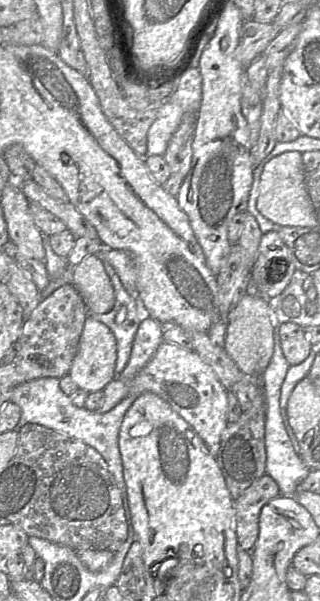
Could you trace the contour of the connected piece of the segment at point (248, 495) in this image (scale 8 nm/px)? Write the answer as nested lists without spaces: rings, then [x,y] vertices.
[[[267,474],[257,479],[233,501],[235,533],[239,548],[251,552],[259,533],[259,516],[264,505],[281,495],[277,483]]]

